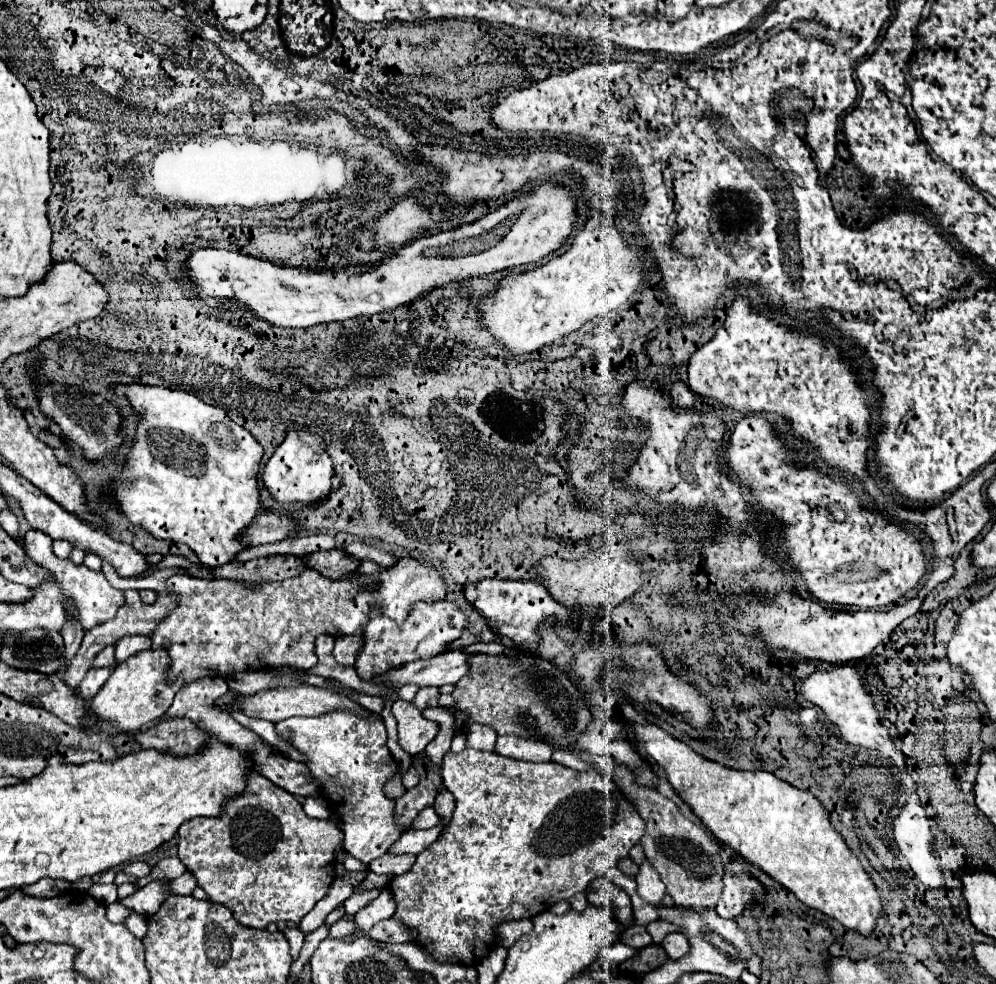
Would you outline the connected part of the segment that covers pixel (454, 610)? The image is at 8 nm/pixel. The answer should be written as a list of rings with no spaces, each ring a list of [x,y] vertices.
[[[438,600],[434,604],[416,604],[412,616],[404,622],[402,628],[396,628],[388,616],[380,616],[380,612],[372,612],[372,620],[364,626],[364,652],[360,652],[354,668],[366,682],[374,682],[374,676],[386,672],[388,668],[400,666],[404,662],[412,662],[416,658],[432,658],[434,654],[444,652],[444,648],[460,638],[466,628],[466,616],[458,610],[458,604]]]

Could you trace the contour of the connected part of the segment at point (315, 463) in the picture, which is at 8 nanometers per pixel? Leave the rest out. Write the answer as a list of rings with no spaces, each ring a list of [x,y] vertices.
[[[288,432],[286,440],[268,460],[262,482],[270,496],[280,504],[314,504],[330,494],[332,474],[332,460],[324,452],[322,438],[310,432]]]

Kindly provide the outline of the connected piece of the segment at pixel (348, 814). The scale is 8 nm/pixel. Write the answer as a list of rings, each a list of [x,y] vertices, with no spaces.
[[[330,712],[318,718],[280,720],[274,730],[306,756],[312,778],[342,822],[344,850],[364,864],[386,854],[404,830],[396,824],[396,798],[384,794],[384,784],[398,772],[398,764],[386,746],[384,724],[378,720],[364,720],[362,716],[348,716],[348,712]]]

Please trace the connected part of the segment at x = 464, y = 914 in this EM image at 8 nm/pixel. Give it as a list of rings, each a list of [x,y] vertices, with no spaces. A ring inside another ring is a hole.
[[[396,700],[392,704],[402,750],[414,756],[418,750],[426,748],[426,756],[432,758],[438,768],[442,768],[444,760],[444,784],[454,797],[442,787],[433,805],[442,822],[442,834],[434,844],[416,856],[416,862],[408,872],[400,876],[380,876],[370,871],[354,892],[383,889],[394,877],[394,886],[388,886],[396,900],[396,912],[392,918],[416,932],[416,944],[420,944],[436,962],[476,966],[498,946],[498,926],[502,922],[534,918],[552,904],[584,892],[592,880],[604,876],[620,860],[628,858],[630,848],[644,836],[646,822],[636,812],[634,804],[630,804],[620,792],[620,788],[598,772],[578,772],[554,762],[524,762],[480,750],[462,750],[460,754],[452,754],[448,752],[454,736],[452,716],[442,706],[424,712],[428,720],[410,702]]]

